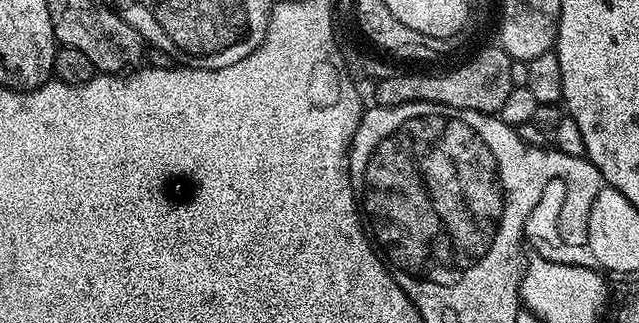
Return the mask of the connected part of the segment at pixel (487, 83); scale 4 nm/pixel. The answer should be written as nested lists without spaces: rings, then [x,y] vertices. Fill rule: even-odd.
[[[491,45],[491,55],[486,55],[483,51],[483,59],[479,59],[479,63],[472,63],[469,59],[466,62],[467,71],[459,69],[459,75],[451,75],[451,79],[406,79],[403,76],[387,76],[374,84],[374,102],[380,107],[396,107],[406,103],[440,103],[446,107],[495,115],[501,105],[505,105],[505,97],[509,97],[513,86],[511,56],[499,55],[499,45]]]

